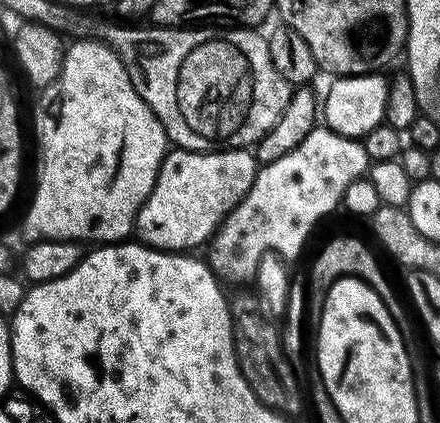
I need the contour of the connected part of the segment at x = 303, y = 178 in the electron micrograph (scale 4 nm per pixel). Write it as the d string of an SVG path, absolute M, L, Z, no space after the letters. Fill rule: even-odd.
M316 126L308 134L308 138L304 138L304 142L296 146L296 150L284 154L284 158L276 158L276 162L268 162L259 167L246 197L222 219L222 225L208 241L208 263L211 272L223 281L231 280L234 284L246 284L257 277L258 265L267 254L277 254L286 262L296 259L301 254L302 247L309 242L314 227L325 216L339 211L344 190L348 190L352 182L363 179L371 163L365 143L361 139L342 136L325 126Z

